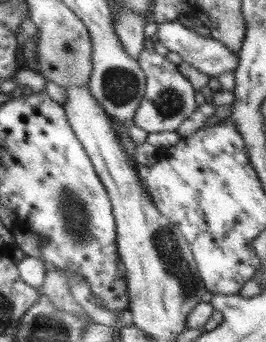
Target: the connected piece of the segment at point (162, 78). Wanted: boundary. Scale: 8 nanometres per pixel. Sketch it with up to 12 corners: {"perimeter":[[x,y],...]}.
{"perimeter":[[145,39],[137,60],[146,74],[135,124],[177,131],[199,106],[176,64]]}

